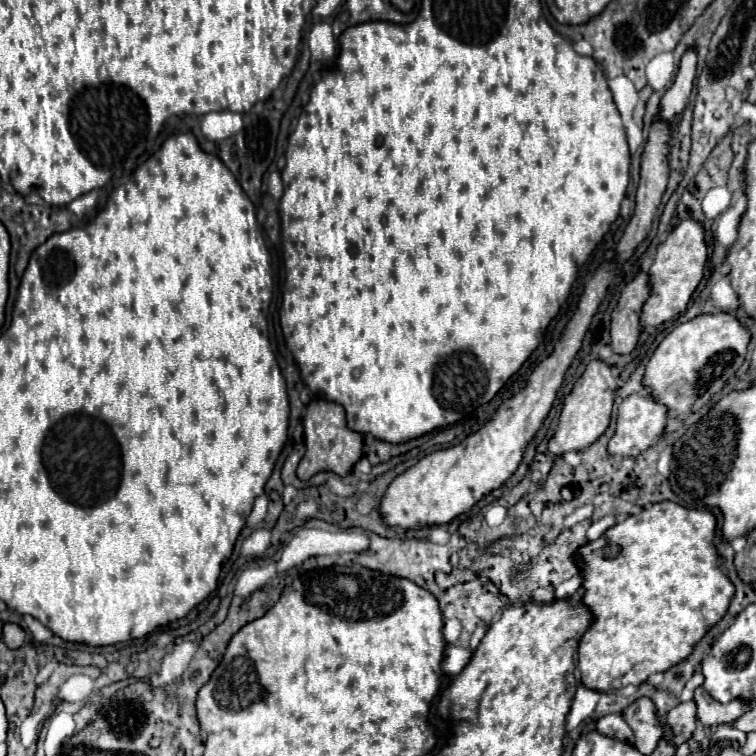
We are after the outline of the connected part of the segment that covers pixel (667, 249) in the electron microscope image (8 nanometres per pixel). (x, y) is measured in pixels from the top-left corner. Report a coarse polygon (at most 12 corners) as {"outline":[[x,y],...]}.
{"outline":[[682,220],[656,250],[642,326],[686,310],[702,282],[702,222]]}

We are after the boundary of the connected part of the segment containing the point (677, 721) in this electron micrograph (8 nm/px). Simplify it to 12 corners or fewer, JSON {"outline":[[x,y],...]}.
{"outline":[[694,700],[668,712],[668,724],[680,738],[690,740],[696,728]]}

